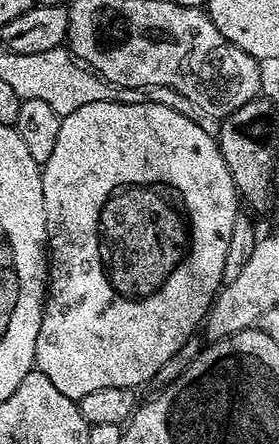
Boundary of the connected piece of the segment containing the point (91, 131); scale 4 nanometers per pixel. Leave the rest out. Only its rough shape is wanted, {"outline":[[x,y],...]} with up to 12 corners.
{"outline":[[156,103],[62,116],[35,367],[138,388],[200,330],[237,192]]}

